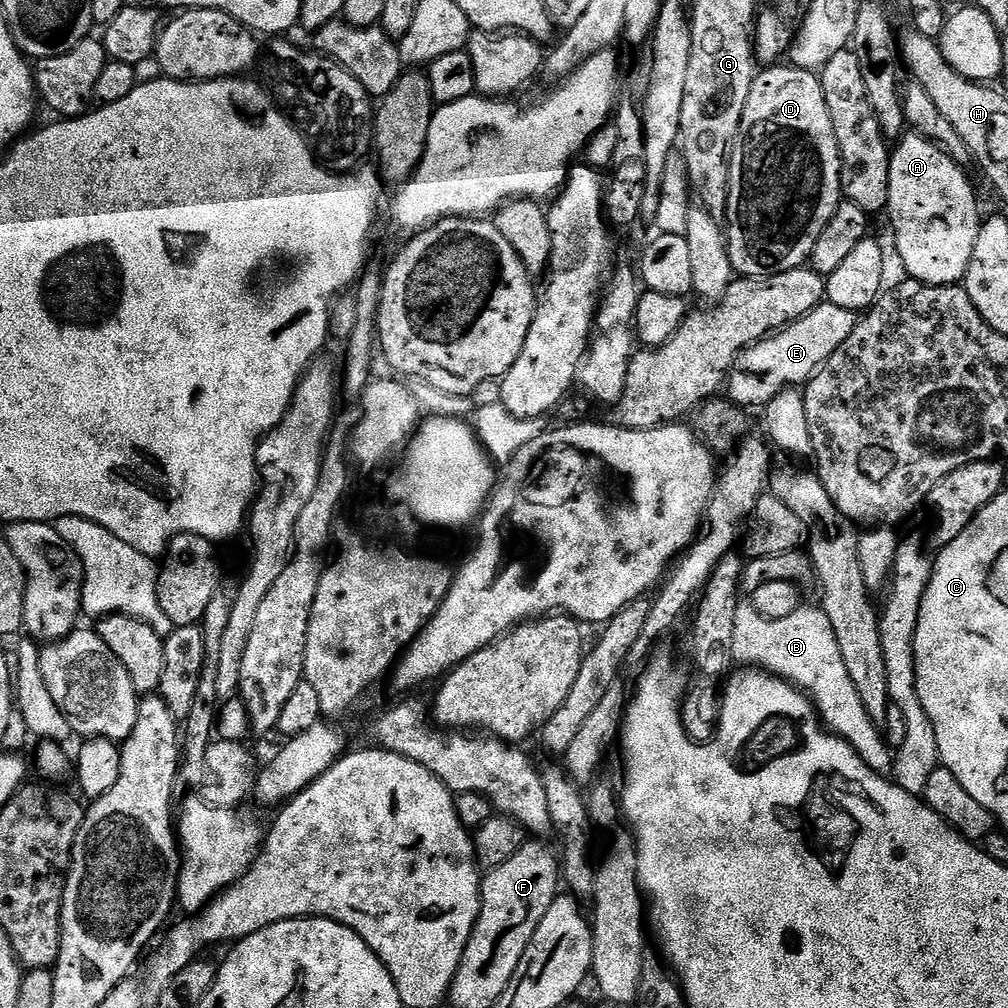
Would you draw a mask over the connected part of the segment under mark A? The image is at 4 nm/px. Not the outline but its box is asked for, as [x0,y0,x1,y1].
[888,134,982,285]

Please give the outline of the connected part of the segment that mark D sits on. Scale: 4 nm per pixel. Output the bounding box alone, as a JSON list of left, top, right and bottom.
[726,66,842,277]

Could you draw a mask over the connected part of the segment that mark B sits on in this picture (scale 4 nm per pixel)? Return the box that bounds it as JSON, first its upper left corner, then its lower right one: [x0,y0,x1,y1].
[733,602,892,774]

